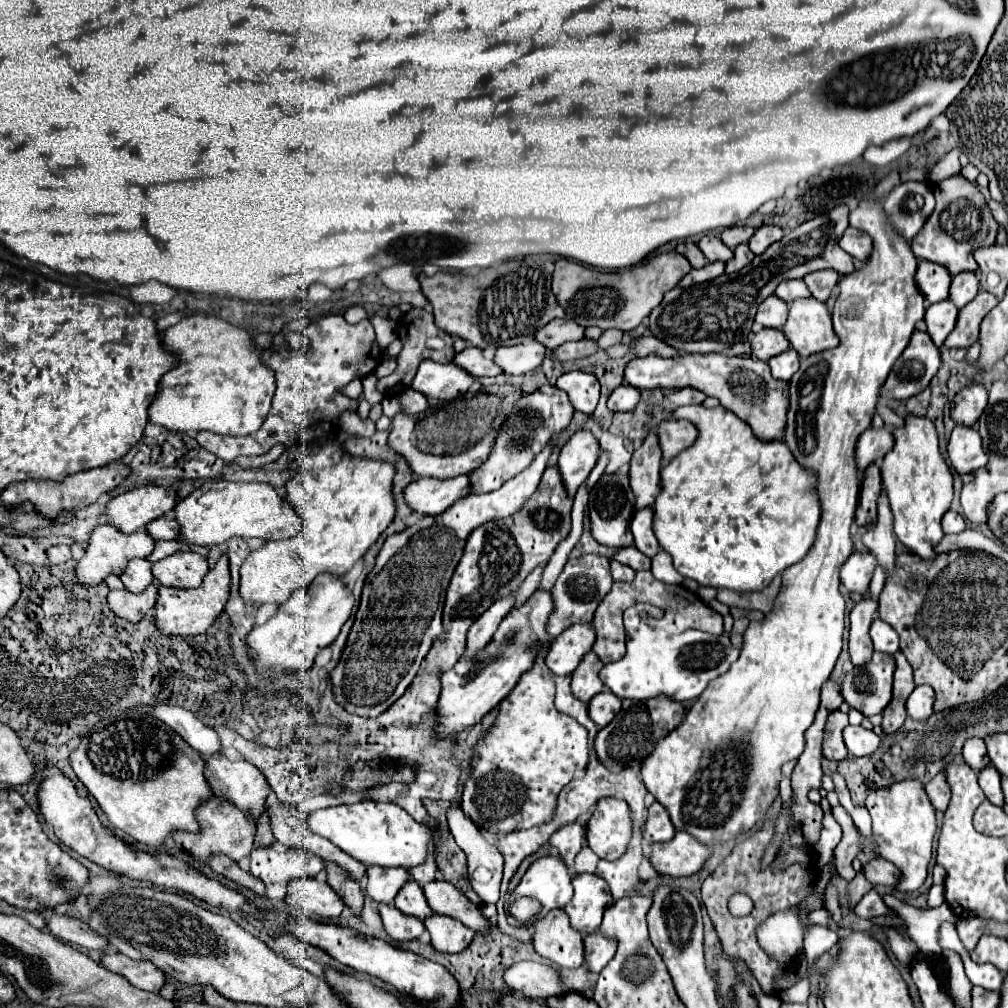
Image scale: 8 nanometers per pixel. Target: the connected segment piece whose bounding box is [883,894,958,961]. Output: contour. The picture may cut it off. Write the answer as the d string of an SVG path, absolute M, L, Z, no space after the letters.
M892 894L883 896L883 900L887 907L894 909L908 925L908 935L910 939L918 945L920 953L924 957L928 957L930 961L936 961L942 955L942 947L940 947L940 925L944 921L956 923L956 915L952 913L948 903L942 903L936 909L916 909L900 899L896 899Z

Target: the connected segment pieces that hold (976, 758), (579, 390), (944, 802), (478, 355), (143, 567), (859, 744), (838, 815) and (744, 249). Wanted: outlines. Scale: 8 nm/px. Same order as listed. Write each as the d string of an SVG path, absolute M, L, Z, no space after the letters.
M968 739L964 743L964 761L974 771L982 771L984 767L988 767L990 759L988 759L988 753L986 753L986 743L982 739Z
M570 371L558 377L558 389L568 393L576 411L592 415L600 397L600 383L594 375L584 371Z
M940 771L928 785L926 785L926 793L932 801L932 805L940 811L944 811L950 803L950 785L946 781L946 771Z
M466 347L464 351L456 353L454 363L474 377L494 377L494 375L502 373L502 369L494 361L486 359L482 355L482 351L476 347Z
M132 559L132 561L128 561L128 565L126 565L126 569L124 569L120 579L124 581L126 589L130 589L134 593L140 593L154 579L150 569L152 569L150 561L146 561L146 559Z
M848 725L844 729L844 743L854 757L872 755L880 743L880 737L874 731L868 731L864 727L852 727Z
M842 805L834 807L832 809L832 815L834 819L840 823L842 827L842 841L838 843L836 851L834 851L834 861L836 861L836 873L846 879L846 881L852 881L856 871L852 867L852 861L856 859L858 851L860 851L860 833L856 829L856 825L852 823L850 815L842 809Z
M738 245L734 249L734 257L726 263L726 273L734 273L734 271L740 271L744 265L748 265L750 261L754 259L754 253L748 249L748 245Z

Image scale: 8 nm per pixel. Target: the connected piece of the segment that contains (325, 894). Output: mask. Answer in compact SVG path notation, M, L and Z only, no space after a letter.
M292 879L288 883L286 903L296 907L306 917L338 917L344 909L344 901L340 895L328 885L318 879Z

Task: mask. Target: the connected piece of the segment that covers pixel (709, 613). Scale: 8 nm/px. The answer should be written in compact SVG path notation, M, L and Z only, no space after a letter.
M638 571L634 581L614 583L610 593L602 599L602 603L598 605L598 609L594 613L592 625L596 629L596 643L594 643L592 651L598 655L598 659L604 665L620 661L626 655L626 631L622 625L622 613L624 613L624 609L628 609L634 603L650 603L650 605L660 607L664 611L664 617L662 617L664 627L672 633L680 633L686 629L700 629L700 631L708 631L712 635L720 635L724 631L722 615L712 611L696 593L692 593L684 585L662 583L662 581L654 579L654 575L650 571Z

